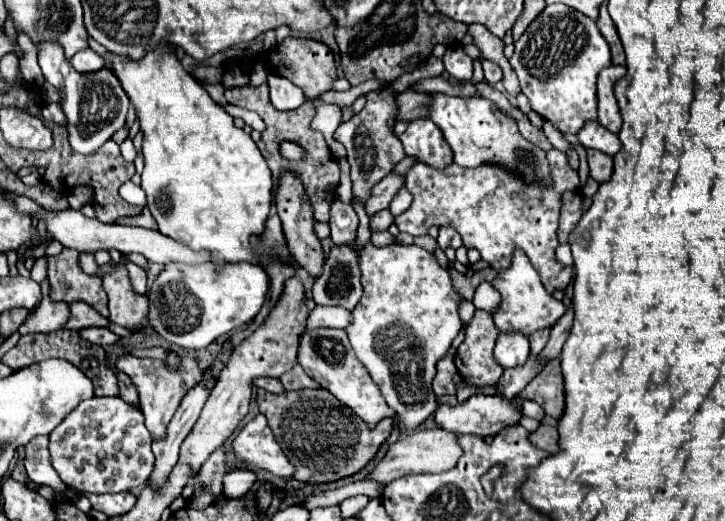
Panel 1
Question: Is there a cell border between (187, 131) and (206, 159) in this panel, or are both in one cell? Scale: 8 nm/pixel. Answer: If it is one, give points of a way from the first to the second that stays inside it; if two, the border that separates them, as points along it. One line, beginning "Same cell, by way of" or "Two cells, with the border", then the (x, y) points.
Same cell, by way of (201, 128), (199, 137)

